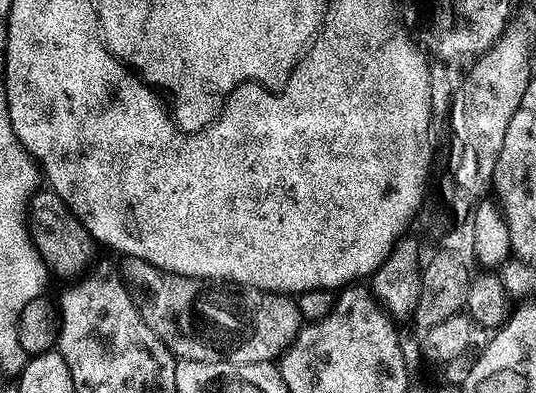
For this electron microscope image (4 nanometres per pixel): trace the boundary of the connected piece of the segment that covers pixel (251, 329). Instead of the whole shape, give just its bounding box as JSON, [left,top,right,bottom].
[117,255,301,363]

